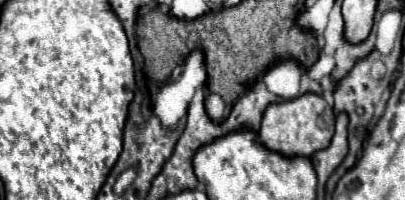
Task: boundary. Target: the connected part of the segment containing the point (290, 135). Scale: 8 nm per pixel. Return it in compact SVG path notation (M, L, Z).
M308 92L294 100L270 104L264 112L258 138L266 148L276 150L284 156L312 156L316 150L322 150L330 144L330 138L334 136L334 124L336 124L336 114L332 106L324 100L324 96Z

